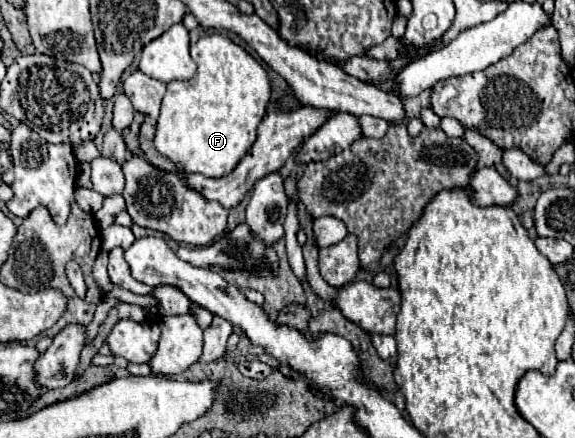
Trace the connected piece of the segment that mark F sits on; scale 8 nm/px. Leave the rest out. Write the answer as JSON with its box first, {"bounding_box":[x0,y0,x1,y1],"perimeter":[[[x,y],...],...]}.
{"bounding_box":[155,33,271,177],"perimeter":[[[221,33],[203,35],[191,45],[191,57],[197,63],[197,75],[167,85],[155,145],[161,155],[181,163],[187,173],[223,177],[235,169],[257,139],[255,131],[271,97],[269,77],[259,61]]]}

